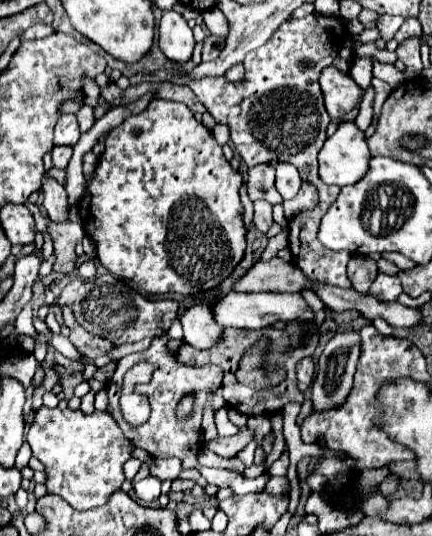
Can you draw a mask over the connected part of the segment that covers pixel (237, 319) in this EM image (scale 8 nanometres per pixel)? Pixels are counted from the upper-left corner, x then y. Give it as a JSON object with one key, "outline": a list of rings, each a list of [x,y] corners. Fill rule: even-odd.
{"outline":[[[230,292],[224,298],[214,302],[216,322],[230,328],[264,328],[274,322],[314,322],[314,312],[302,298],[302,294],[280,294],[280,292],[260,292],[260,294],[244,294]]]}

